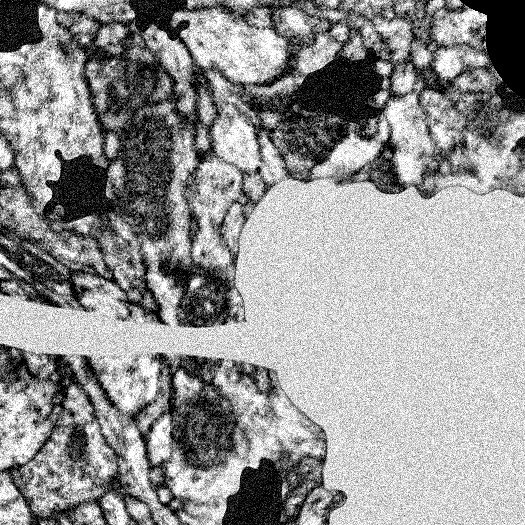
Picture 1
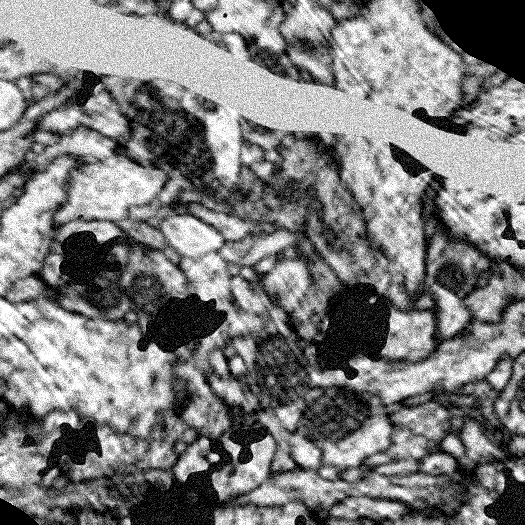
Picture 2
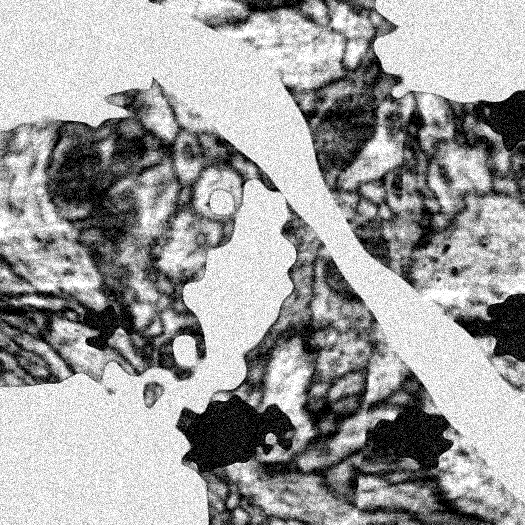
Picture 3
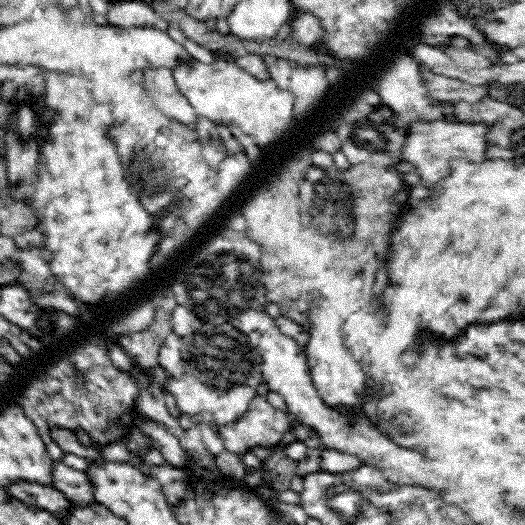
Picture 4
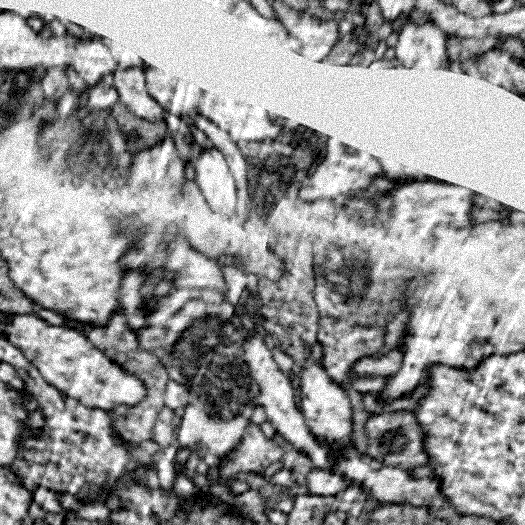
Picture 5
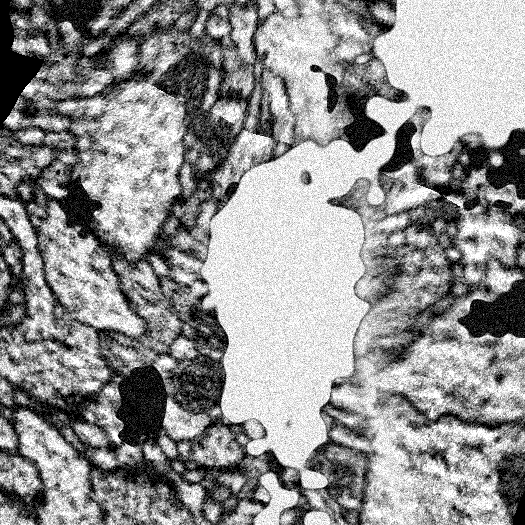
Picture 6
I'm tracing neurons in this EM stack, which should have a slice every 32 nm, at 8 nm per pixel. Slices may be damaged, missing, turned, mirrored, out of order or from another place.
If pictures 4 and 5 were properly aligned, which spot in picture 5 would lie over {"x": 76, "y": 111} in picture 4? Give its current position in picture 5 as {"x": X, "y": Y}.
{"x": 23, "y": 111}

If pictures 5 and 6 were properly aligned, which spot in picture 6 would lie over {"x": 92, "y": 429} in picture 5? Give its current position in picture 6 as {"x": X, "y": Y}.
{"x": 74, "y": 343}

